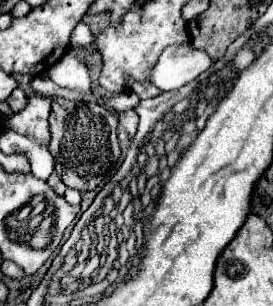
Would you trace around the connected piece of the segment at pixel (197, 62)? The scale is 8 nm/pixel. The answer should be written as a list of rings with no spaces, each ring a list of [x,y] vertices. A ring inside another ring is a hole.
[[[190,43],[172,45],[164,49],[156,67],[152,69],[152,83],[162,91],[174,91],[194,81],[200,73],[210,69],[214,61],[206,51],[194,49]]]

